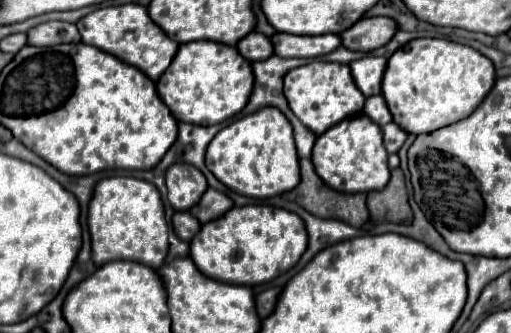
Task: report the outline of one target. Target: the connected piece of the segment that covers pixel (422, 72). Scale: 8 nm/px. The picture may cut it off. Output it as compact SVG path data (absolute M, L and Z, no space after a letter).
M415 38L405 46L401 46L389 58L389 64L383 76L383 96L393 114L393 122L397 122L409 134L425 134L467 118L489 94L489 90L493 88L493 82L495 82L493 62L483 54L479 54L477 50L457 42L441 40L441 38Z

